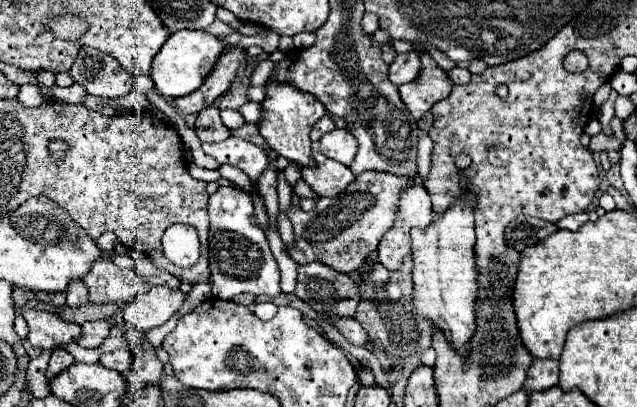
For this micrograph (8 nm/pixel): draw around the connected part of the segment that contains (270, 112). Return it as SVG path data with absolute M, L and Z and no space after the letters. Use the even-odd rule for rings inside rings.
M269 79L265 83L265 99L261 103L261 119L257 123L261 137L267 141L267 145L277 151L279 155L283 155L285 159L299 163L299 165L311 165L311 127L327 113L325 107L311 95L311 93L303 93L297 91L293 85L287 83L273 83L273 79Z

